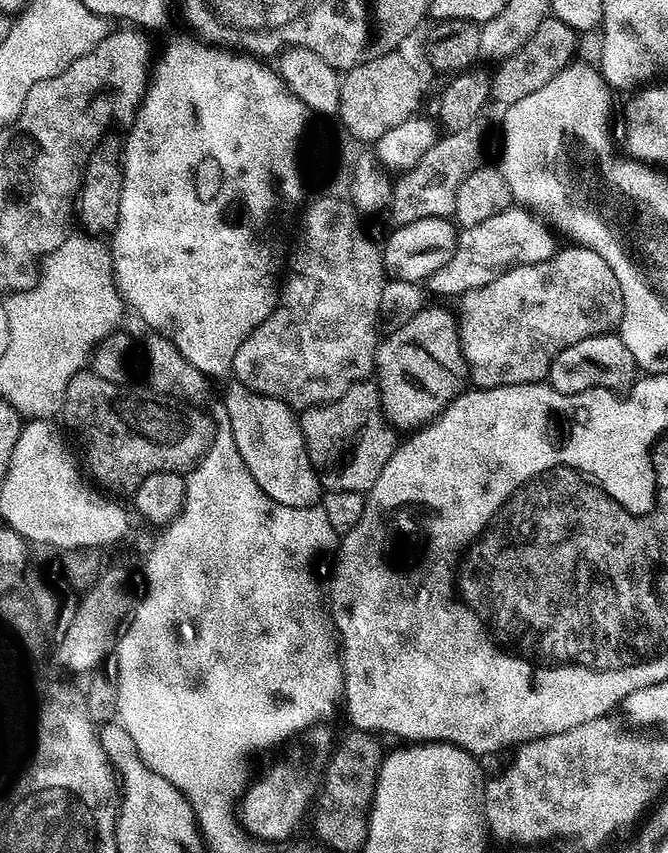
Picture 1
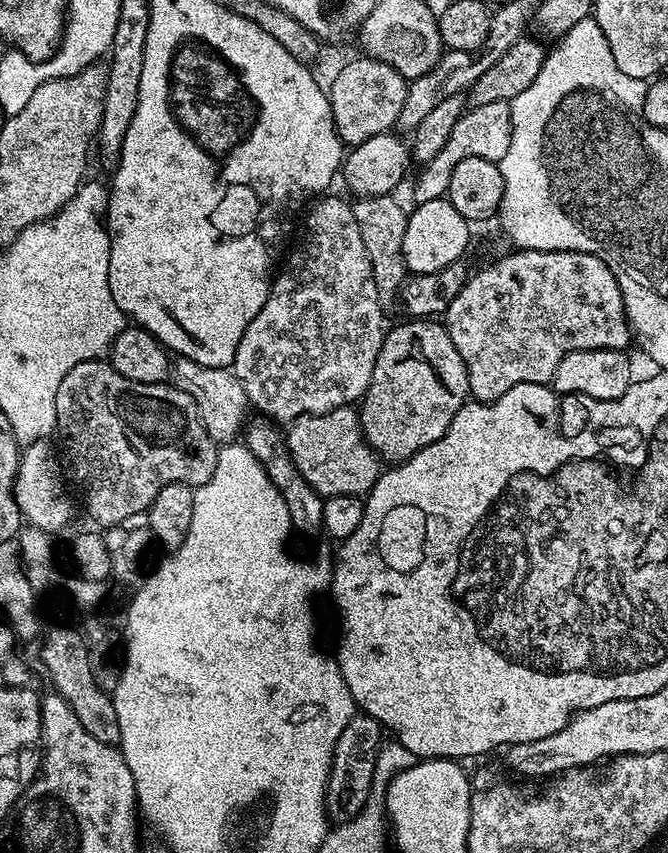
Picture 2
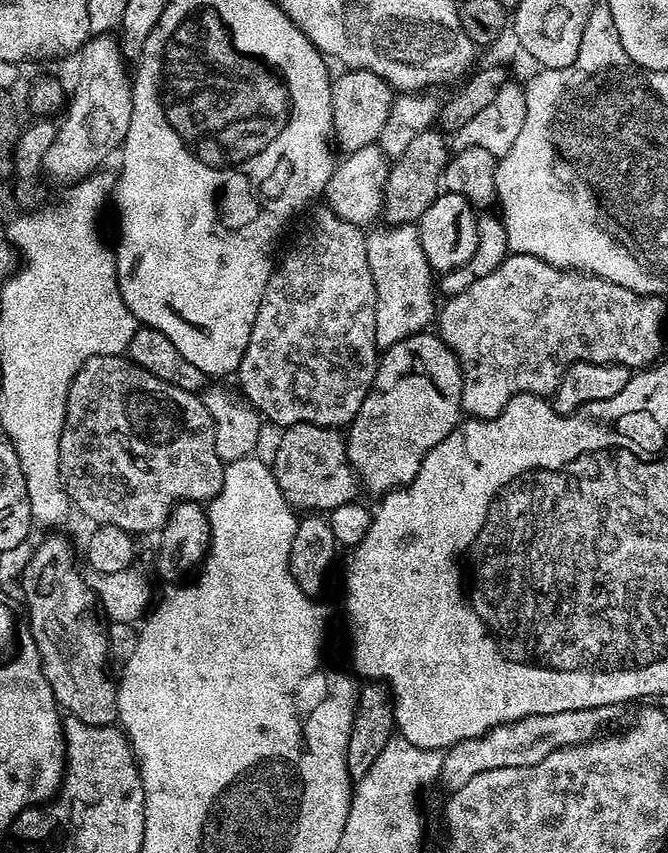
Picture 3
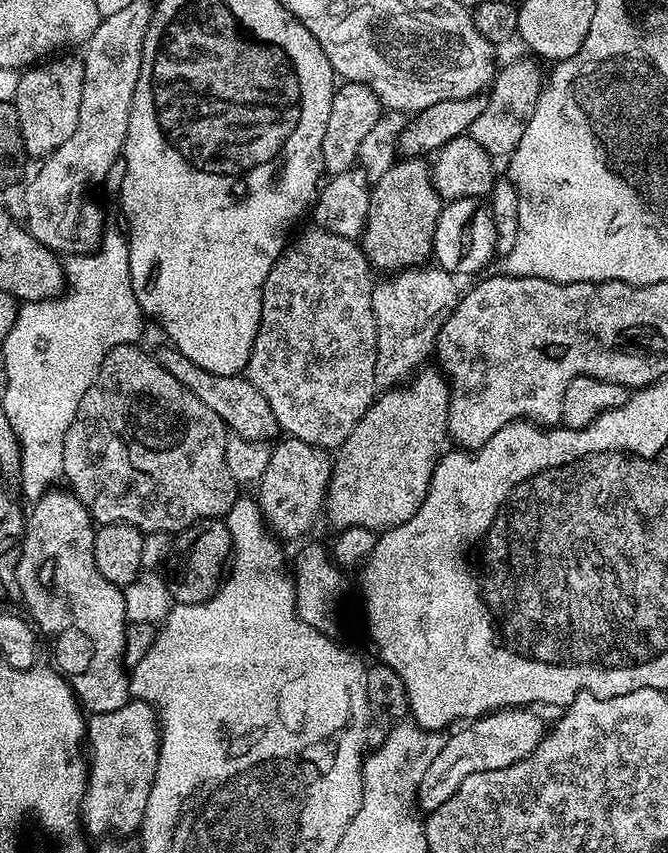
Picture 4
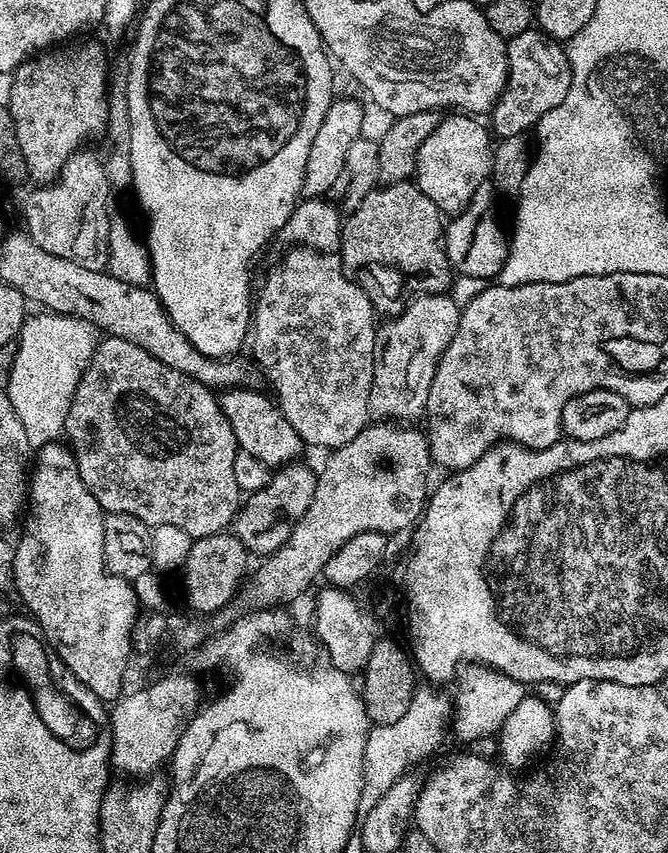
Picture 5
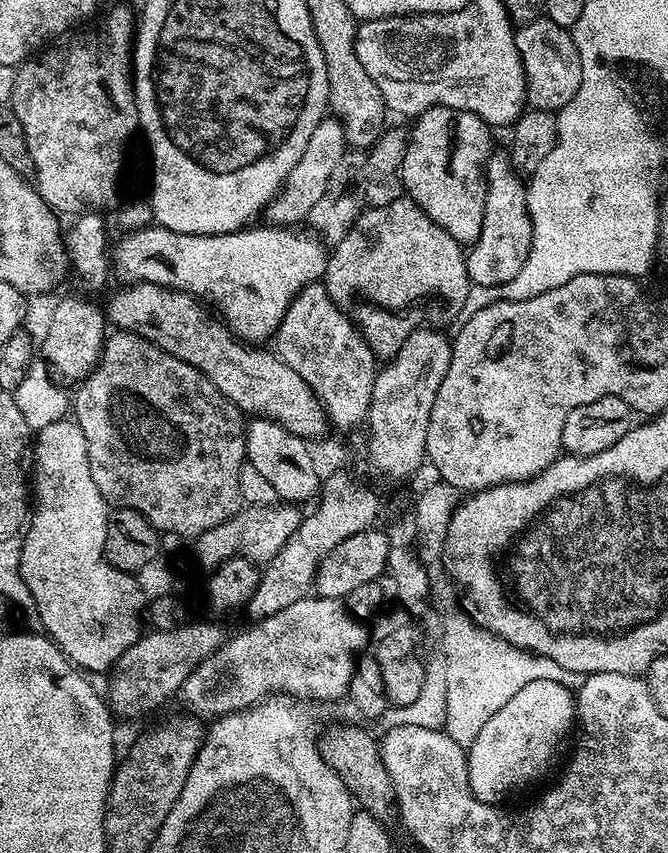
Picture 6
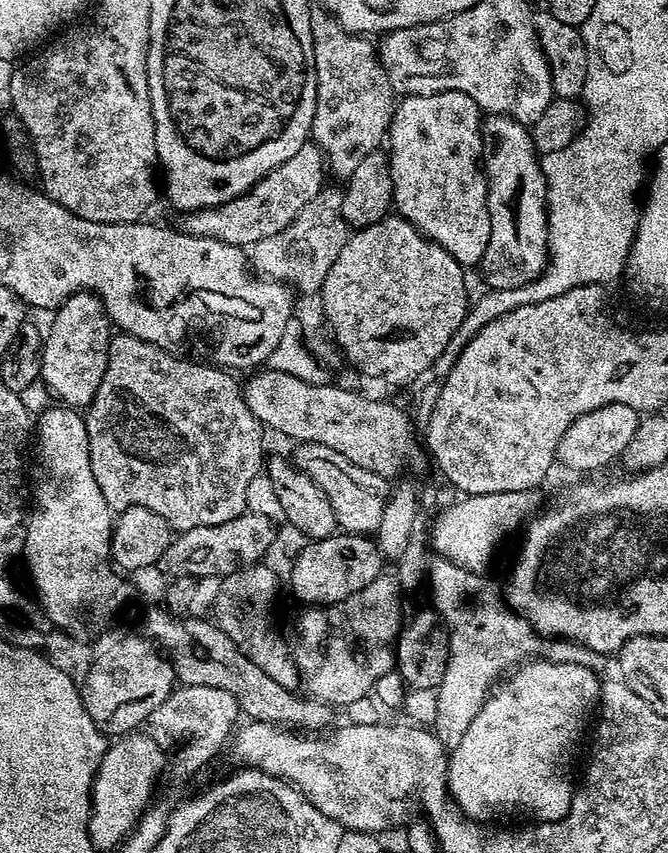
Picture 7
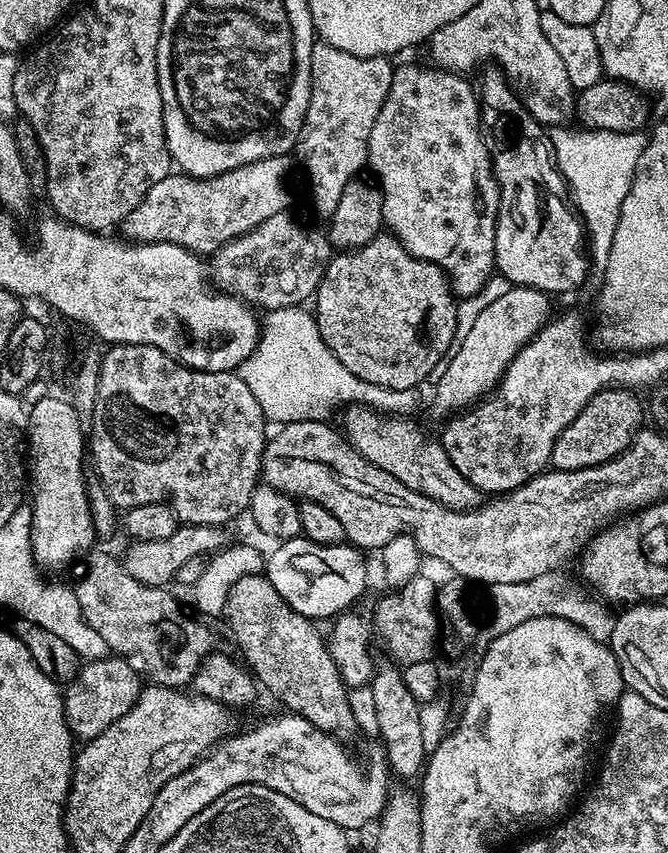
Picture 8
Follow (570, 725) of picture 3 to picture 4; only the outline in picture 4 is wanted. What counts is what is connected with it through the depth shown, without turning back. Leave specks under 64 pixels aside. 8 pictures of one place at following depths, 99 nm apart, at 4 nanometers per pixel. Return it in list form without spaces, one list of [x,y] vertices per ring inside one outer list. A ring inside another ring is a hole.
[[[524,706],[501,708],[499,712],[490,712],[479,720],[473,720],[457,727],[453,736],[444,741],[441,752],[434,757],[434,762],[426,766],[426,774],[422,774],[418,804],[421,809],[435,810],[440,808],[470,778],[470,774],[478,774],[486,770],[502,770],[506,766],[514,766],[514,762],[524,760],[540,744],[546,731],[535,711]]]

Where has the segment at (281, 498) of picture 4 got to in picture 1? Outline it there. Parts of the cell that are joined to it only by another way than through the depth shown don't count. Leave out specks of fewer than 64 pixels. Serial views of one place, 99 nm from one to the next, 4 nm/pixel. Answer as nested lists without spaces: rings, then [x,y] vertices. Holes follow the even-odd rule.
[[[372,382],[350,386],[346,394],[328,404],[303,409],[298,416],[306,454],[310,458],[321,489],[329,492],[350,490],[367,493],[378,482],[382,466],[390,458],[390,425],[380,409],[380,389]]]

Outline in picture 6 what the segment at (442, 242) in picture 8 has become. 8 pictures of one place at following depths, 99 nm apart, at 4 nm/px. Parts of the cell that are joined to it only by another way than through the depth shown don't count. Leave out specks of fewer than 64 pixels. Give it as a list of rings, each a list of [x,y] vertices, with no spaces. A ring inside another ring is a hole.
[[[427,108],[415,117],[410,128],[410,155],[400,168],[400,181],[408,199],[413,200],[435,224],[442,226],[450,238],[457,240],[462,246],[471,246],[482,232],[484,203],[488,193],[486,169],[488,157],[494,151],[492,145],[493,133],[482,118],[470,114],[467,110],[447,108]]]

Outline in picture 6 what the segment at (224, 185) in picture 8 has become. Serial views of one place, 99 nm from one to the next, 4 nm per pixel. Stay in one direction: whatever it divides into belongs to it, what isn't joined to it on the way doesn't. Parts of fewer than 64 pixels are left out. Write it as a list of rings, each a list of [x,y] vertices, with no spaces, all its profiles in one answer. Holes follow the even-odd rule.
[[[325,118],[314,126],[314,134],[310,134],[310,142],[306,145],[306,154],[290,170],[284,180],[284,186],[279,194],[268,203],[266,209],[267,223],[272,226],[300,226],[305,223],[314,210],[314,205],[326,194],[326,186],[330,186],[330,174],[341,168],[340,163],[346,149],[349,147],[348,139],[344,133],[344,125],[335,118]]]

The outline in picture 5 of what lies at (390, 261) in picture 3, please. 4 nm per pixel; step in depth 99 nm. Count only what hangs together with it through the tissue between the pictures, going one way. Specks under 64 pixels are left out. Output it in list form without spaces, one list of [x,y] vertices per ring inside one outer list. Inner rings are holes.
[[[424,295],[413,297],[396,317],[389,317],[378,327],[375,338],[374,379],[370,386],[369,415],[376,420],[392,422],[414,422],[421,419],[425,412],[426,401],[430,396],[430,385],[434,380],[437,364],[446,346],[454,338],[460,321],[461,305],[454,302],[451,295]]]

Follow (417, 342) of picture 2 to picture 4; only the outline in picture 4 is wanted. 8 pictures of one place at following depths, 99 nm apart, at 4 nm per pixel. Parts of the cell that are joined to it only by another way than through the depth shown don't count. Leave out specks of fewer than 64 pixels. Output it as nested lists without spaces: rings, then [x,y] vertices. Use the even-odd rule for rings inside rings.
[[[429,366],[421,367],[407,382],[397,387],[381,391],[366,410],[366,414],[362,414],[358,426],[354,426],[354,430],[350,430],[350,438],[346,438],[346,442],[341,444],[338,451],[335,453],[332,462],[332,477],[330,478],[328,498],[326,501],[326,520],[328,516],[329,522],[334,526],[333,529],[339,530],[341,528],[362,526],[363,528],[373,530],[387,530],[399,524],[405,524],[418,510],[418,506],[422,506],[422,502],[428,493],[430,478],[434,474],[434,470],[438,466],[441,456],[444,455],[446,445],[450,440],[448,435],[448,381],[439,367],[428,367]]]

